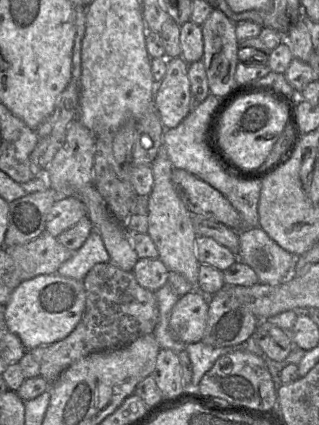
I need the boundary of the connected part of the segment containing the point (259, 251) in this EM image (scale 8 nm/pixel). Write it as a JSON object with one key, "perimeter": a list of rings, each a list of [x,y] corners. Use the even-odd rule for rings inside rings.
{"perimeter":[[[260,227],[239,231],[237,260],[250,266],[259,282],[279,285],[288,271],[294,270],[297,257],[283,249]]]}

